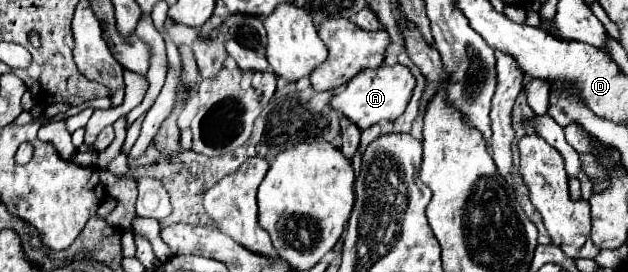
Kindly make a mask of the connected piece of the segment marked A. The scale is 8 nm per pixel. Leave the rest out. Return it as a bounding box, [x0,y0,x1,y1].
[331,64,415,130]

